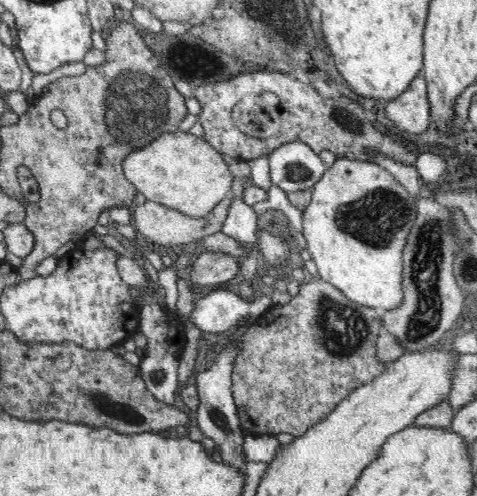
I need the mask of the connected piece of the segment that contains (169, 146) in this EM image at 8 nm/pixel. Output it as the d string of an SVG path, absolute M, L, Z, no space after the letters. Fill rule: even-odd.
M190 132L162 134L152 144L134 150L124 160L126 178L142 192L148 200L172 208L190 218L206 218L220 202L236 194L236 168L230 166L222 152L208 140L190 136Z

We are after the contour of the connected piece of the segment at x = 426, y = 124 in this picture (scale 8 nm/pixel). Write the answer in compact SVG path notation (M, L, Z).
M420 72L412 82L410 90L402 94L398 100L388 102L386 120L390 120L392 128L404 136L420 136L430 128L430 100L426 78Z

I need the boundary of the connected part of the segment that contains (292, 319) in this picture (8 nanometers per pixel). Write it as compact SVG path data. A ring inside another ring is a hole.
M312 280L310 284L304 282L300 288L302 296L296 300L292 298L290 306L270 304L256 326L238 326L228 334L228 346L238 344L244 350L232 372L232 396L240 422L252 436L272 434L276 438L276 434L282 432L280 428L294 438L304 436L314 424L328 418L344 398L358 388L366 388L384 372L384 364L376 358L376 340L382 332L382 316L354 306L354 302L350 302L336 286L330 286L324 280Z

